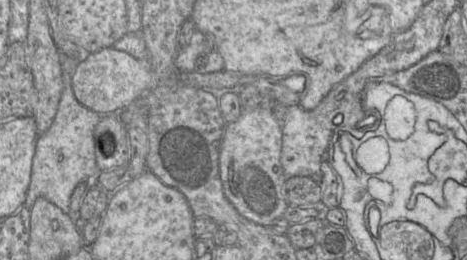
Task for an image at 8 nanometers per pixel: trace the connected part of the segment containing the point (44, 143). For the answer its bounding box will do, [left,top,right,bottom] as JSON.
[23,54,102,212]

